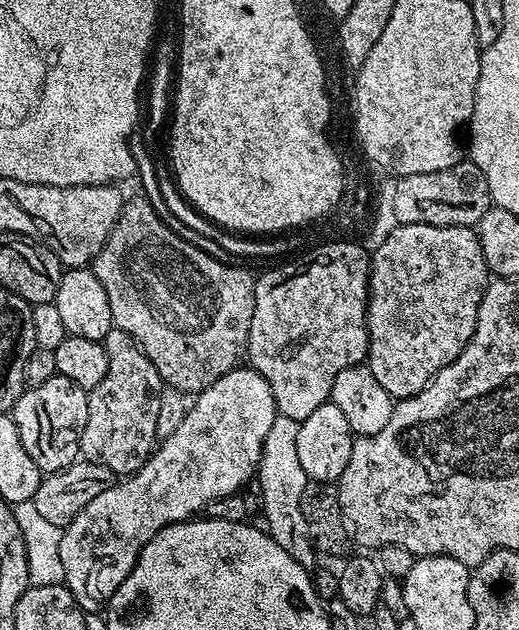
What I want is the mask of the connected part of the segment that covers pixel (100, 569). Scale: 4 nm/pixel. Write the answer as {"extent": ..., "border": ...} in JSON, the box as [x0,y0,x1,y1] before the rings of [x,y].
{"extent":[61,368,276,612],"border":[[[236,368],[209,388],[194,395],[188,405],[185,420],[168,438],[152,450],[149,461],[134,474],[105,488],[101,496],[93,496],[68,526],[62,527],[61,565],[65,568],[65,584],[73,592],[77,604],[85,612],[99,612],[111,601],[113,592],[121,588],[125,576],[135,567],[139,551],[161,528],[174,522],[186,522],[206,511],[208,504],[230,494],[239,494],[247,481],[256,477],[265,436],[273,428],[276,416],[275,401],[269,384],[256,370]]]}

